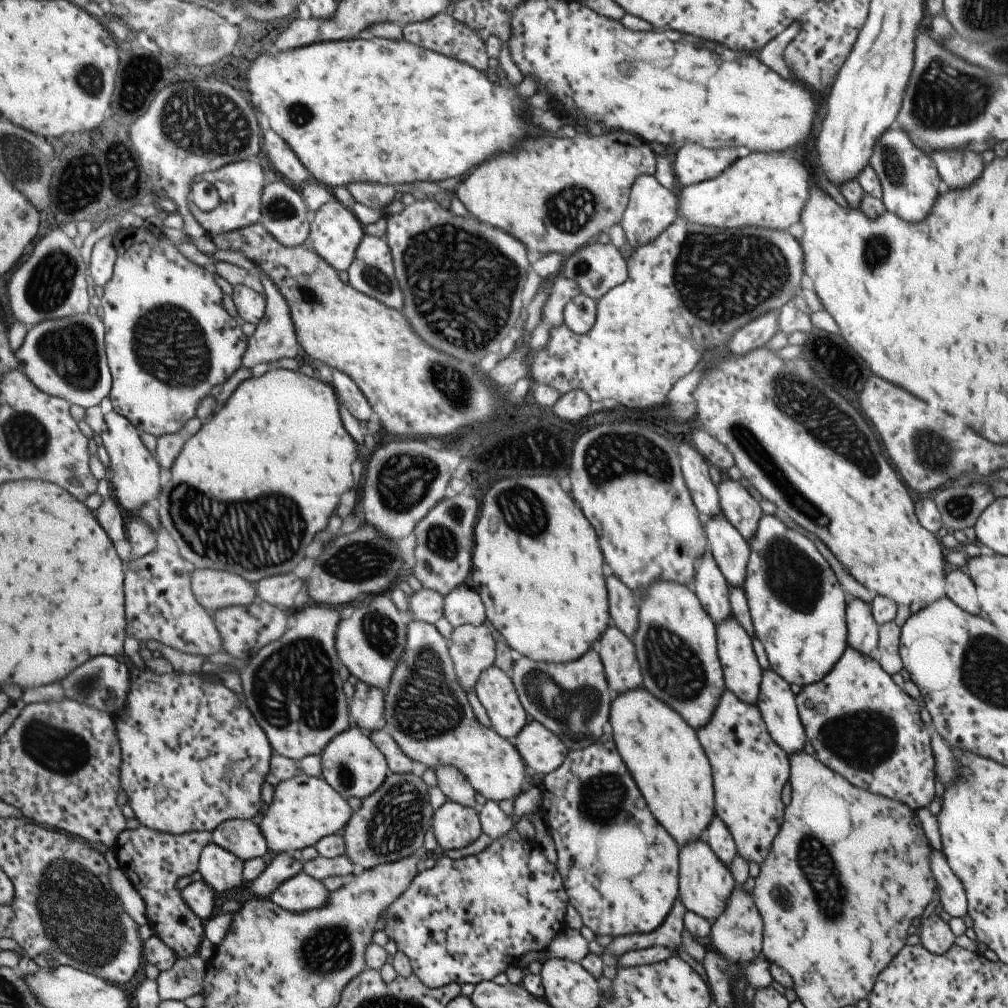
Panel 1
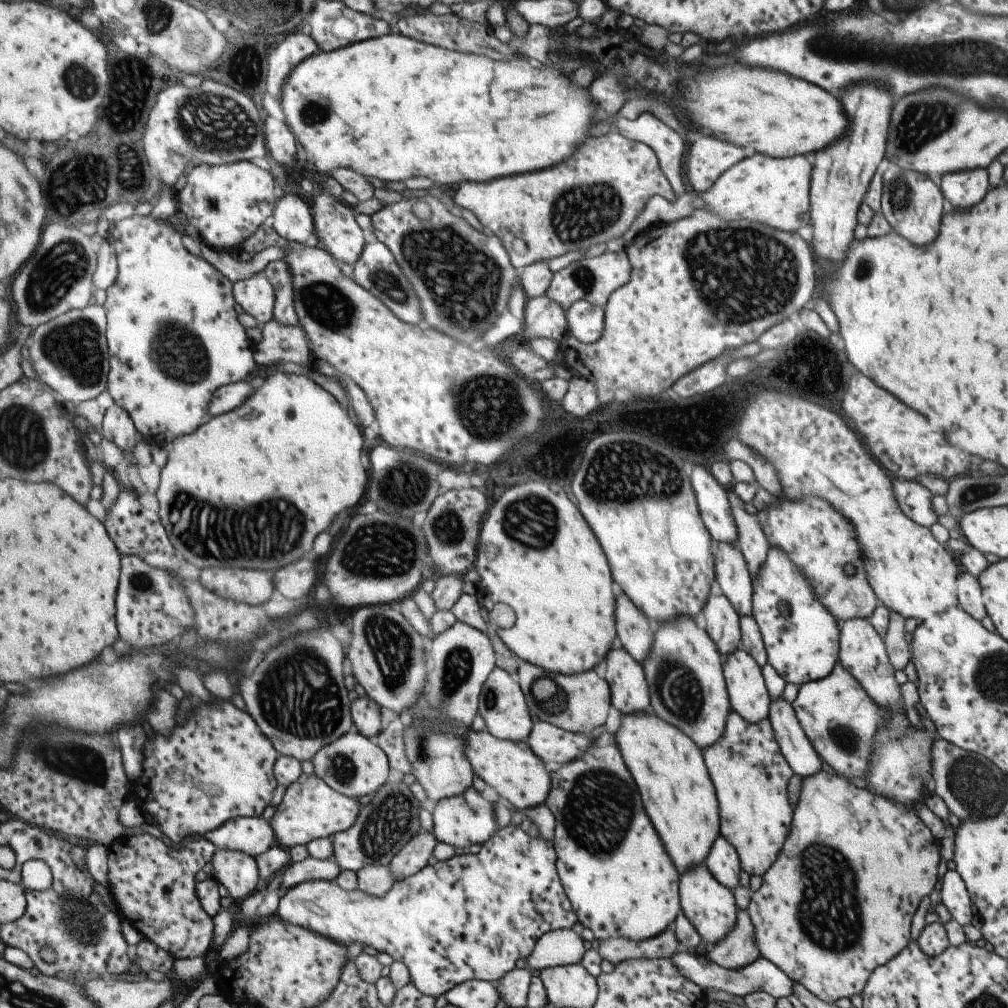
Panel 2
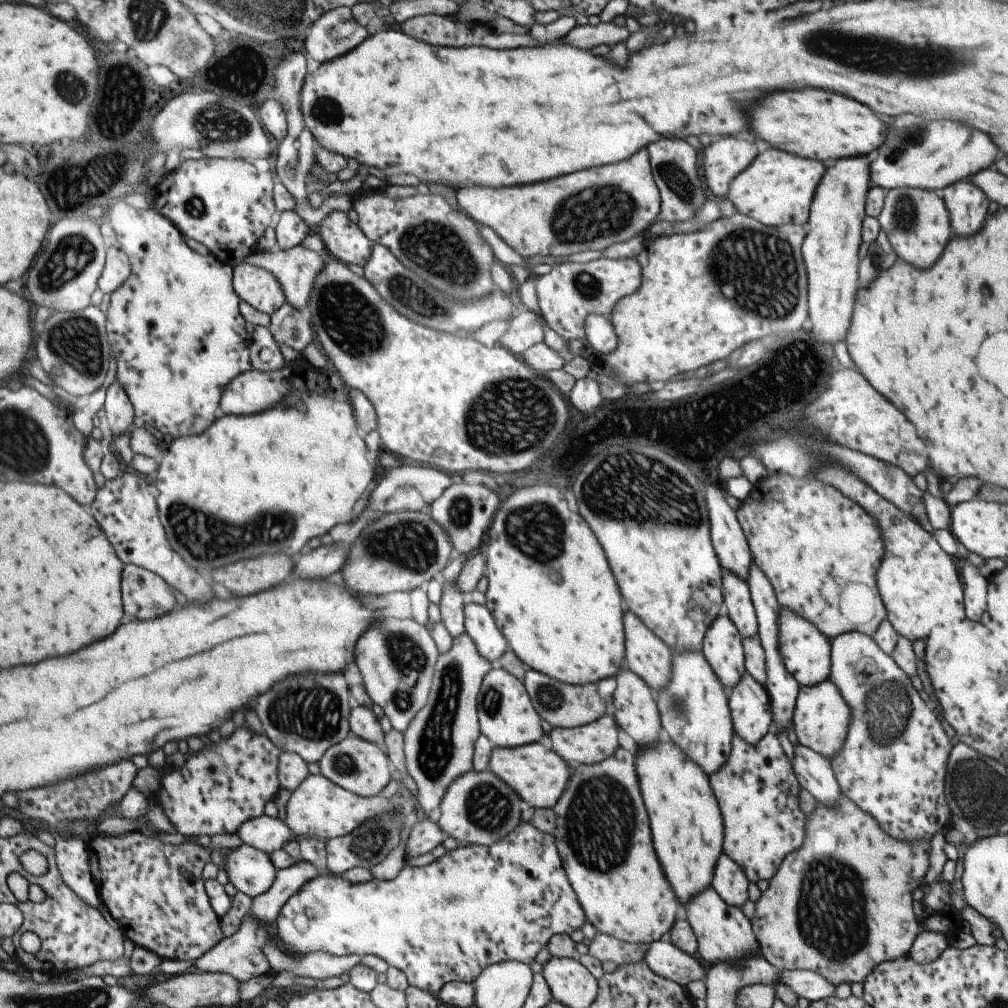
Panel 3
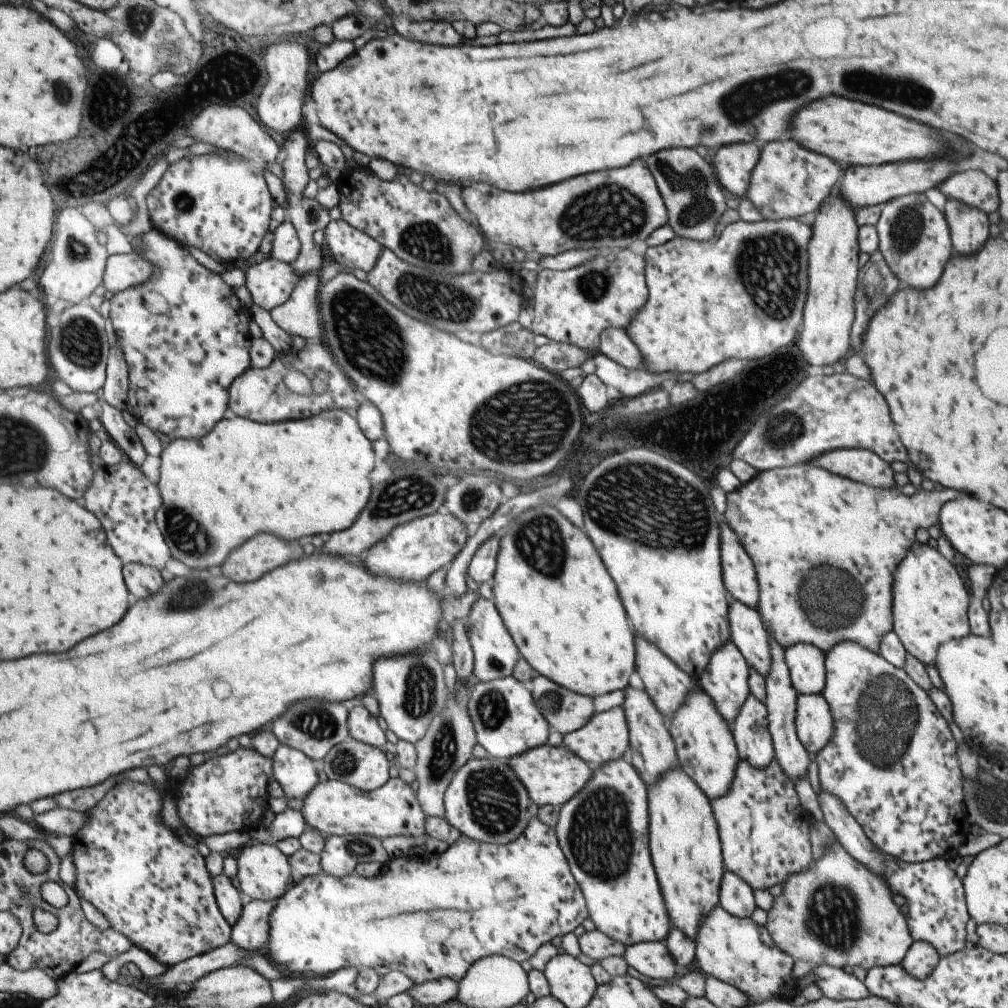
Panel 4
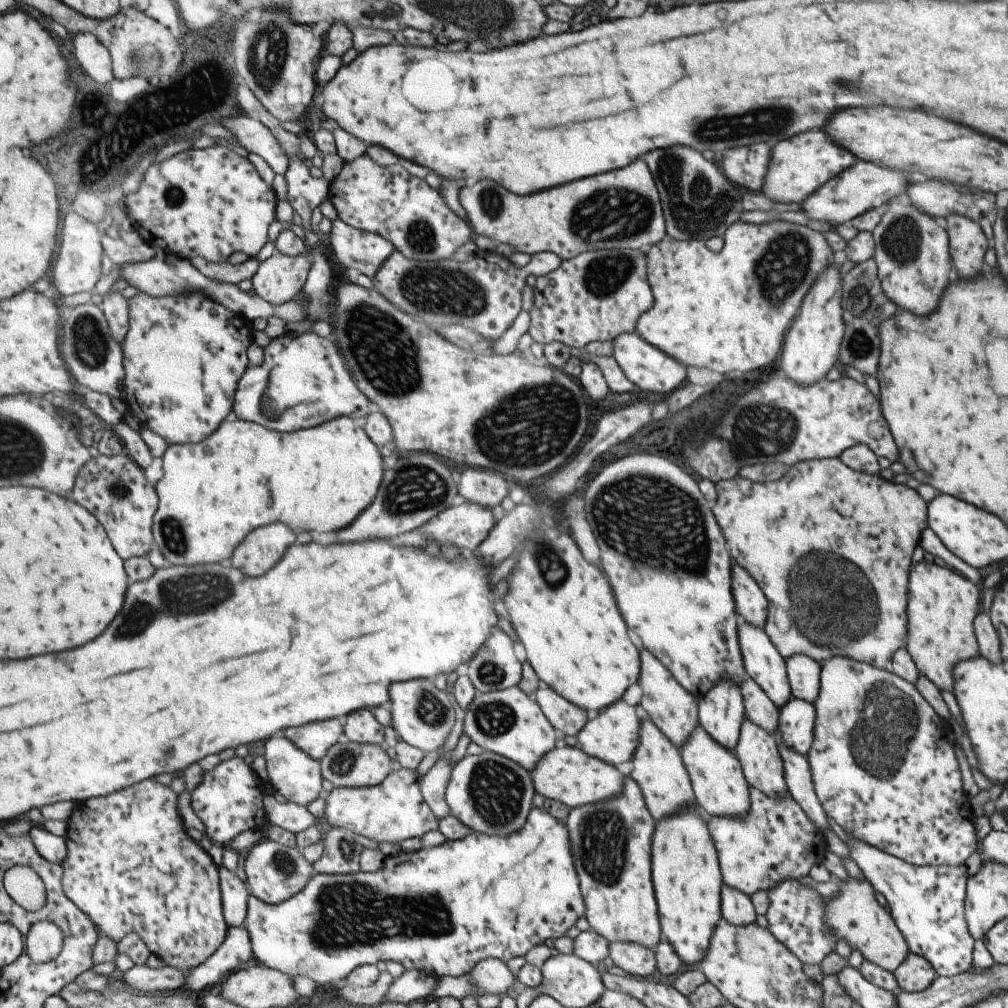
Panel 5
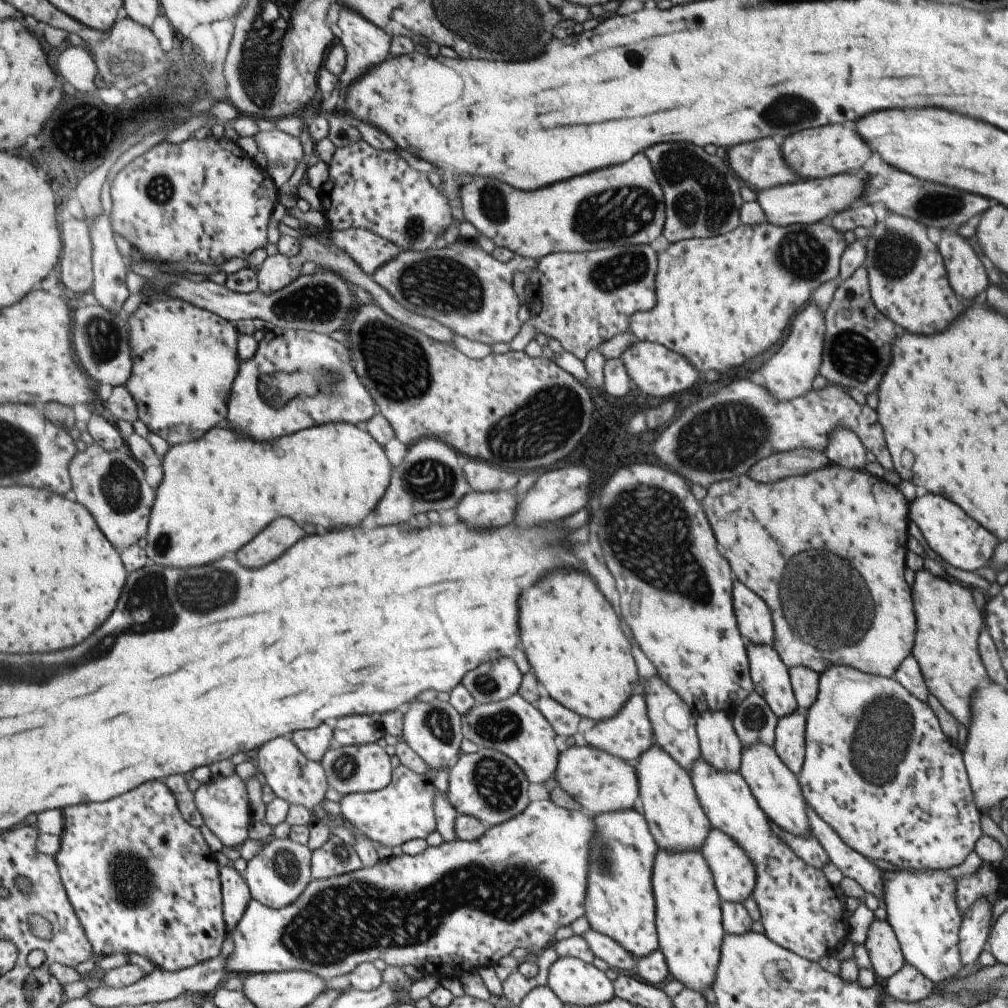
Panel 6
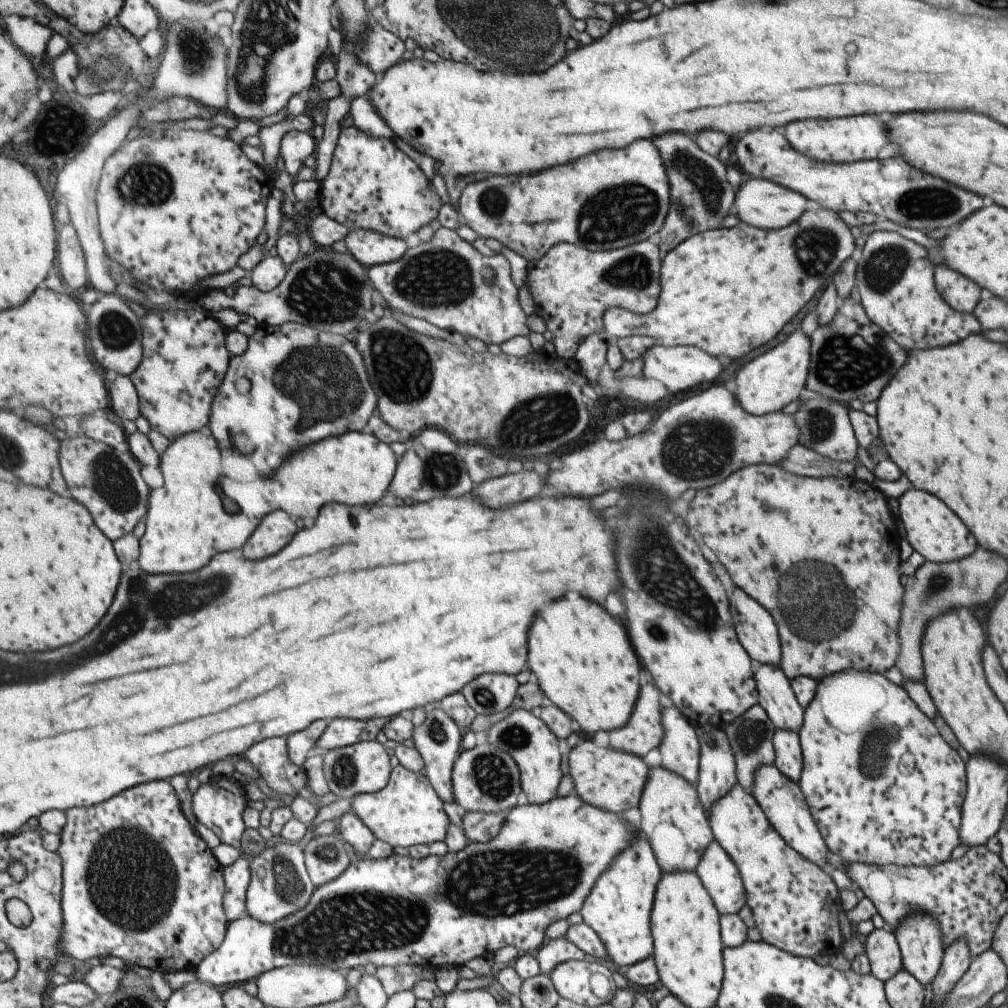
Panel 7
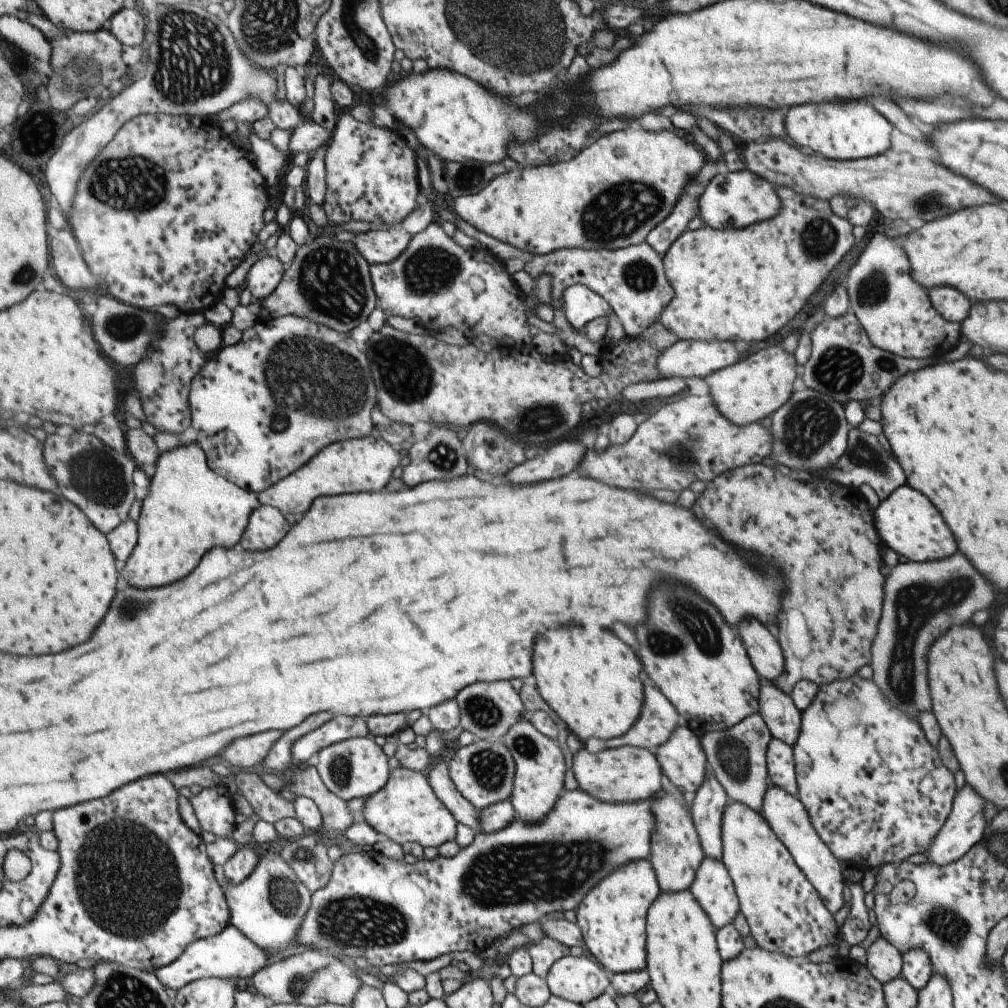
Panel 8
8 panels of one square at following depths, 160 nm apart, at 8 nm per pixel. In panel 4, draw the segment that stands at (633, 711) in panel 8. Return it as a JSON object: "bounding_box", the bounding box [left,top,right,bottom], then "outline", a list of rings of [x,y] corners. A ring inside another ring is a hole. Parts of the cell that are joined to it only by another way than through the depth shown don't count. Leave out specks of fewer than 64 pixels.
{"bounding_box":[493,504,633,696],"outline":[[[545,504],[523,512],[511,521],[500,535],[498,565],[493,578],[494,603],[502,614],[525,657],[537,674],[543,674],[576,693],[603,696],[626,690],[627,678],[633,670],[633,632],[627,624],[627,612],[621,600],[618,583],[609,574],[599,550],[591,538],[577,528],[557,506]]]}

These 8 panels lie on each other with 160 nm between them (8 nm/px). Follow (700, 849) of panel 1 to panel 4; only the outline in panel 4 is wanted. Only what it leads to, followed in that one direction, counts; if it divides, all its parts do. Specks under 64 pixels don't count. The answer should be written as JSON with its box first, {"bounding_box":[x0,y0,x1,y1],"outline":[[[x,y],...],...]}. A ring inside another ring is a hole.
{"bounding_box":[693,904,799,1004],"outline":[[[717,904],[715,908],[706,914],[703,922],[698,926],[693,944],[695,945],[693,957],[697,962],[698,970],[705,977],[715,977],[717,980],[730,984],[744,992],[753,1004],[771,998],[786,1000],[795,992],[799,992],[795,990],[796,979],[790,974],[794,960],[774,945],[770,934],[763,925],[754,923],[749,917],[734,917]]]}

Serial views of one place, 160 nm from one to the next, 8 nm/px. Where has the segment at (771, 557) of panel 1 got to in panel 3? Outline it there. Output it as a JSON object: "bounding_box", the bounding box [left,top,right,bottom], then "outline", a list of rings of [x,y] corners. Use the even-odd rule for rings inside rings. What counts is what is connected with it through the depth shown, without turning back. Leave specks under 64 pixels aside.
{"bounding_box":[776,604,830,687],"outline":[[[778,604],[776,639],[781,662],[799,686],[810,687],[827,680],[830,673],[830,640],[815,625]]]}

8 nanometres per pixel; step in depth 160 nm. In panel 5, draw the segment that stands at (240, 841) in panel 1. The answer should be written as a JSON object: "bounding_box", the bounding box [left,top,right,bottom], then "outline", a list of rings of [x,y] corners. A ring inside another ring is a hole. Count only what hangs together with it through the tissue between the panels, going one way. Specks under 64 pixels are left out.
{"bounding_box":[265,794,317,835],"outline":[[[267,794],[265,803],[269,822],[293,834],[298,835],[317,824],[317,818],[303,805],[293,801],[281,804],[281,802],[275,800],[272,794]]]}

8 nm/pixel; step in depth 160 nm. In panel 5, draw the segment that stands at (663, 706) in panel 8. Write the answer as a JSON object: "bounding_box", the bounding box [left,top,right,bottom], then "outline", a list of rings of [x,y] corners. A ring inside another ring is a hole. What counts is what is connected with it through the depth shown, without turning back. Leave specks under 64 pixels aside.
{"bounding_box":[576,699,640,766],"outline":[[[621,699],[601,710],[597,717],[591,719],[576,740],[588,755],[613,766],[619,766],[619,764],[625,764],[631,758],[631,754],[634,754],[635,746],[638,746],[640,724],[639,718],[635,716],[633,704],[629,706],[627,701]]]}

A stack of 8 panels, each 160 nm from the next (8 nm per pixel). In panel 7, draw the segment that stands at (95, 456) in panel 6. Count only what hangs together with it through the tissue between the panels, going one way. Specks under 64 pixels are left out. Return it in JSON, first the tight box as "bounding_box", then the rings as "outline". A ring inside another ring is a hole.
{"bounding_box":[60,434,152,540],"outline":[[[85,434],[69,436],[62,442],[60,465],[72,498],[83,503],[93,515],[98,527],[112,540],[131,535],[141,518],[150,509],[152,488],[141,476],[142,464],[131,452],[121,452],[107,443]]]}

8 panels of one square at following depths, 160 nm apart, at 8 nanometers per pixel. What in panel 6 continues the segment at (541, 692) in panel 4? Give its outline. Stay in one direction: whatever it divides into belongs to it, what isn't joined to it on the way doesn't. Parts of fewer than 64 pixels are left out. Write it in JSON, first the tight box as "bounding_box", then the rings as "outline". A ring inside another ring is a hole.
{"bounding_box":[539,693,583,736],"outline":[[[544,693],[540,698],[539,710],[546,715],[547,720],[555,727],[556,734],[563,736],[575,736],[579,732],[579,722],[583,720],[581,715],[557,699]]]}

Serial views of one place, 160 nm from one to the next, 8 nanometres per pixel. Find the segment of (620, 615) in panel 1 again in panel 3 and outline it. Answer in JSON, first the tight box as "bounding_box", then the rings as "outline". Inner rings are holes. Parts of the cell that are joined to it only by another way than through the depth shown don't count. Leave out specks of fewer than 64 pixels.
{"bounding_box":[625,610,671,689],"outline":[[[629,610],[625,626],[627,668],[650,684],[651,689],[665,689],[671,682],[670,647]]]}

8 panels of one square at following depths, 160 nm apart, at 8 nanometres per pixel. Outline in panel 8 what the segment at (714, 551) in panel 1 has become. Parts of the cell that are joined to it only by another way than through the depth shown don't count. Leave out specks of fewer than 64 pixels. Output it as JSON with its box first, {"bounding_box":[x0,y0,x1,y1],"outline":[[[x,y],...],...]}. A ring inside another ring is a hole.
{"bounding_box":[758,680,801,745],"outline":[[[760,680],[758,713],[772,738],[792,745],[799,734],[801,712],[795,708],[790,695],[780,691],[773,682]]]}

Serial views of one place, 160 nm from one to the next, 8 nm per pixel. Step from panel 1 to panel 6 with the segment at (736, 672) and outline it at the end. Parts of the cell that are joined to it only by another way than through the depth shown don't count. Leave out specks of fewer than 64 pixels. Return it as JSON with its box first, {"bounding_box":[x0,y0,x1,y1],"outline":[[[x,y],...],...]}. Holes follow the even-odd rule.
{"bounding_box":[738,742,811,837],"outline":[[[760,742],[747,745],[746,748],[741,746],[738,771],[747,783],[759,808],[777,827],[796,837],[811,835],[806,817],[807,806],[802,797],[799,778],[781,762],[772,746]]]}

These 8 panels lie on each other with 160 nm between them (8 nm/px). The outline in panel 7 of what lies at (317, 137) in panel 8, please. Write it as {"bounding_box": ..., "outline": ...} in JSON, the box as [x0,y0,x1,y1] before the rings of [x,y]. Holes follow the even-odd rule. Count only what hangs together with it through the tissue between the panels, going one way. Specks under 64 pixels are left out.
{"bounding_box":[280,130,318,184],"outline":[[[290,130],[280,146],[280,156],[283,157],[284,170],[294,177],[292,184],[297,182],[297,176],[304,167],[303,160],[314,156],[318,149],[318,142],[311,133]]]}

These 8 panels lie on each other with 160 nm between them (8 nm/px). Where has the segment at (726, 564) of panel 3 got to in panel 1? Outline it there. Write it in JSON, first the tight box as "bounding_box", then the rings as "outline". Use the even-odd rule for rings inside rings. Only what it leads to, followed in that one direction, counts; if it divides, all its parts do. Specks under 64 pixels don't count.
{"bounding_box":[677,443,720,520],"outline":[[[689,443],[677,446],[681,459],[683,478],[690,489],[691,502],[697,509],[700,520],[718,515],[720,512],[716,485],[711,482],[707,462]]]}

